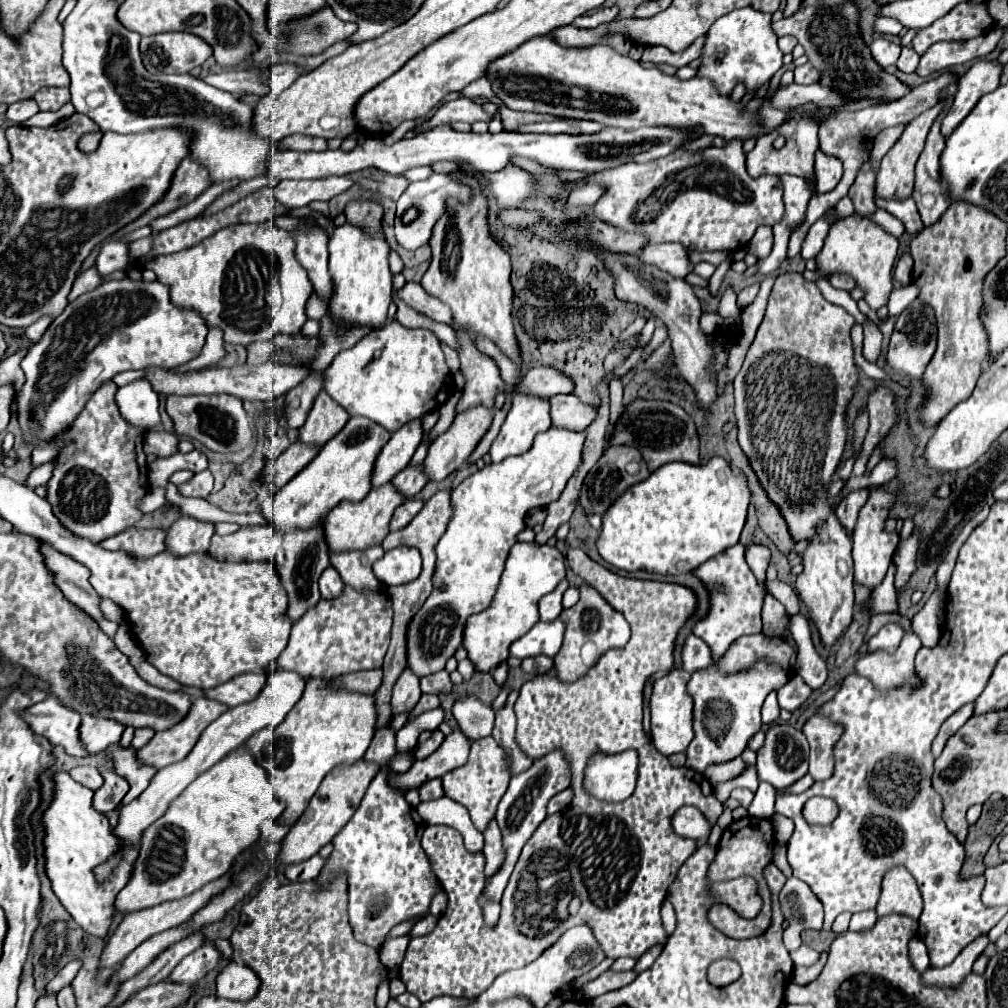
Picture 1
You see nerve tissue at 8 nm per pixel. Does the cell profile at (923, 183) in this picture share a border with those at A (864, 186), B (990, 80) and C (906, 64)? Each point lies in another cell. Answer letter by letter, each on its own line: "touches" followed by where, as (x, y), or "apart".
A: apart
B: touches (945, 116)
C: apart

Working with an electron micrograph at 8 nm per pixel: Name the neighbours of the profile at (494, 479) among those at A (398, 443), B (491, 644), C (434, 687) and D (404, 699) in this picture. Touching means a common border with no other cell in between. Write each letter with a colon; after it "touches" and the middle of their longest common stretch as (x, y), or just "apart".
A: apart
B: touches (493, 596)
C: touches (431, 673)
D: touches (412, 671)

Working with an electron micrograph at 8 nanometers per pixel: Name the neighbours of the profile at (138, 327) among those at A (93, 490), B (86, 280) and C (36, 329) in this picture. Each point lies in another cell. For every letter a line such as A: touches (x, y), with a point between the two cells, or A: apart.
A: touches (80, 411)
B: touches (85, 292)
C: touches (45, 332)

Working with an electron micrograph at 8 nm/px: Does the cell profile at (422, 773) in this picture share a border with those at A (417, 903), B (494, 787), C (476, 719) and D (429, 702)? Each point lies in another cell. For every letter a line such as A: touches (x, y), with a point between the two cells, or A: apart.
A: touches (394, 784)
B: touches (460, 765)
C: touches (465, 733)
D: apart

